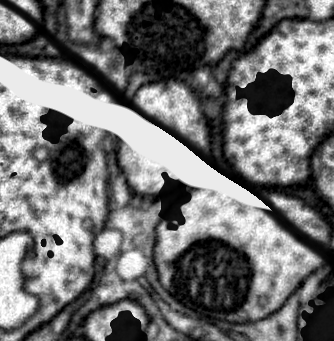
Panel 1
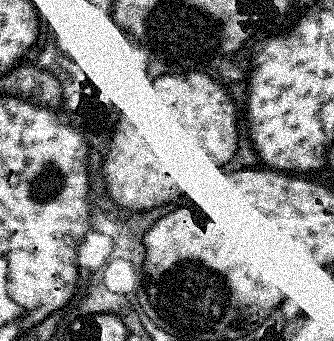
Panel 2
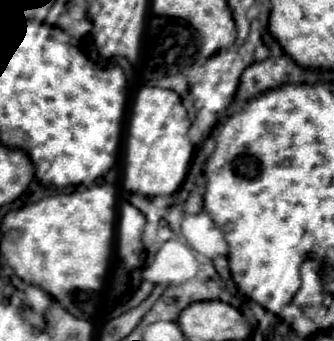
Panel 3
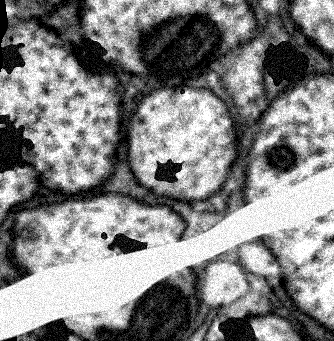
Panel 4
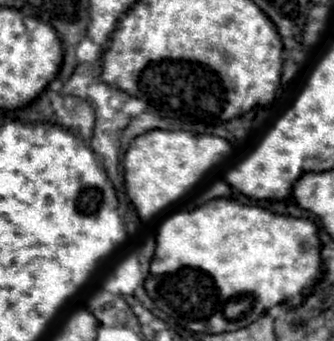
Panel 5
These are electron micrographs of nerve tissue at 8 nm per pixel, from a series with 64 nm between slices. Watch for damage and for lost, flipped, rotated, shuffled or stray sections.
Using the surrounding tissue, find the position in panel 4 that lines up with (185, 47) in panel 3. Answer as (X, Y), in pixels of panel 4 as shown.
(209, 40)

